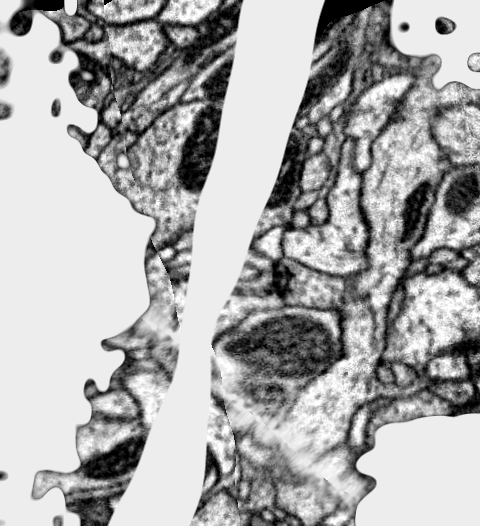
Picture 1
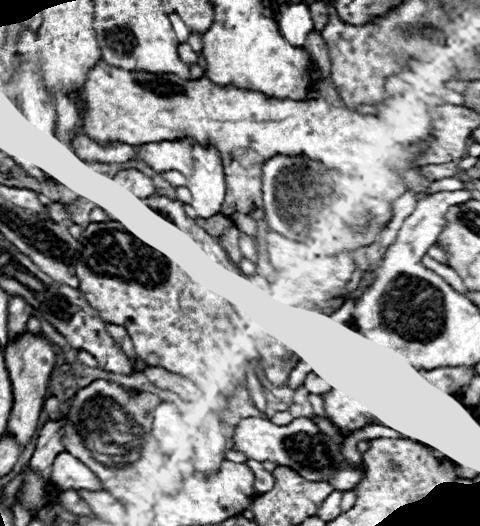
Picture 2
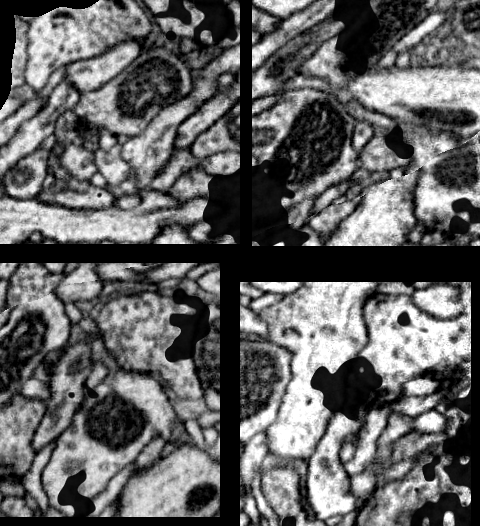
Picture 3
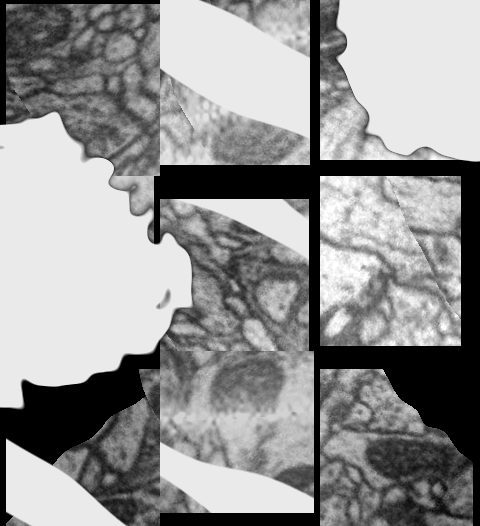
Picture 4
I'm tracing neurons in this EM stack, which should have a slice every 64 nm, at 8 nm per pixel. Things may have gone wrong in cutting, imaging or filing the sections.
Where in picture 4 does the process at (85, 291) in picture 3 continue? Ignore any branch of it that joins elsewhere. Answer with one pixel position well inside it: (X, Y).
(328, 473)

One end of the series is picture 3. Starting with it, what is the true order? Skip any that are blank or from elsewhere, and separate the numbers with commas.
3, 4, 2, 1

